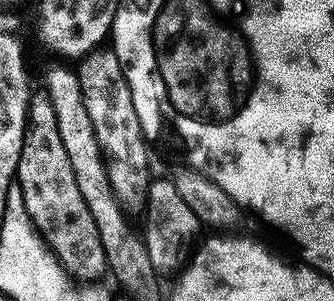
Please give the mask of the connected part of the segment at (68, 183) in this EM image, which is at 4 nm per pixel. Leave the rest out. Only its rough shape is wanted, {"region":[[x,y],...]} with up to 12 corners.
{"region":[[30,99],[16,184],[34,228],[81,283],[108,269],[56,111]]}

